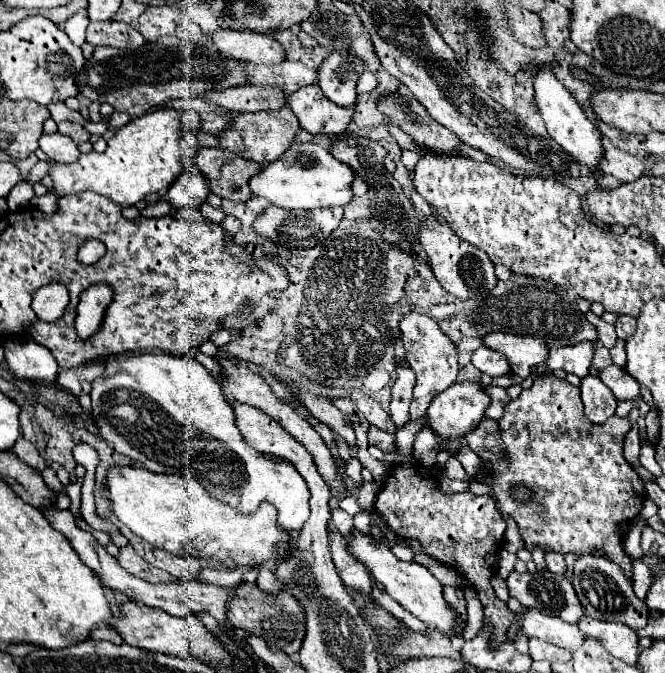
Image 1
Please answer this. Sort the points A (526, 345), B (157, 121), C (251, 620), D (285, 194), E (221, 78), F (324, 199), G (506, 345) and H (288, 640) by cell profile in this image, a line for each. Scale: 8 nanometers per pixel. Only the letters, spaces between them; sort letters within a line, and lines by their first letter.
A G
B
C H
D F
E

